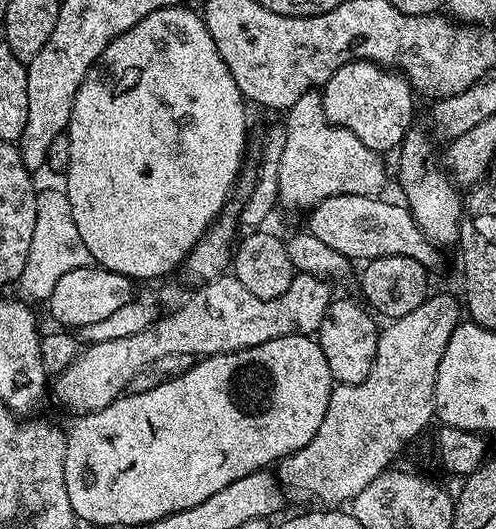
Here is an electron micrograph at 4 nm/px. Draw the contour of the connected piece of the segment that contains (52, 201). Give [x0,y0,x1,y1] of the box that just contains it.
[19,189,93,300]

